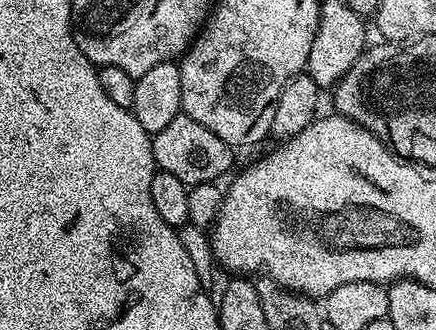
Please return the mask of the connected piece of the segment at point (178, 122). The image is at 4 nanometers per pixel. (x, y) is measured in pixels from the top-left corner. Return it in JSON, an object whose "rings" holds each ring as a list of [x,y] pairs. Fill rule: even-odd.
{"rings":[[[184,113],[175,117],[166,127],[159,129],[152,136],[153,161],[158,171],[171,173],[171,177],[179,177],[186,187],[191,188],[200,183],[217,183],[220,175],[229,171],[233,163],[234,148],[224,143],[207,125],[199,125],[189,115]]]}

